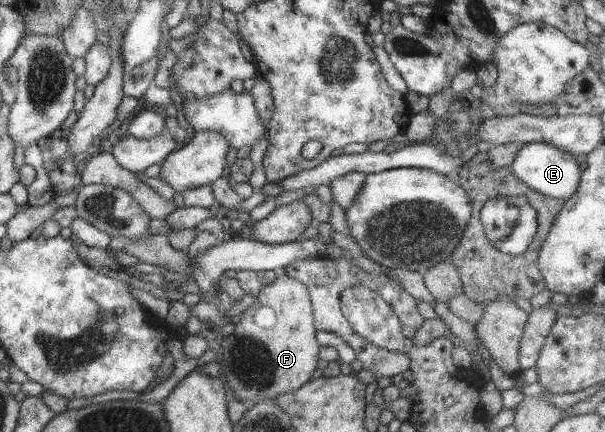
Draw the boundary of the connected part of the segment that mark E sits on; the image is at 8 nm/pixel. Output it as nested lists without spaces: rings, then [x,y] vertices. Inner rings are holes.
[[[540,142],[521,144],[515,151],[514,159],[510,162],[509,168],[520,182],[532,189],[533,193],[538,192],[542,196],[554,199],[568,199],[576,191],[581,174],[574,156]]]

